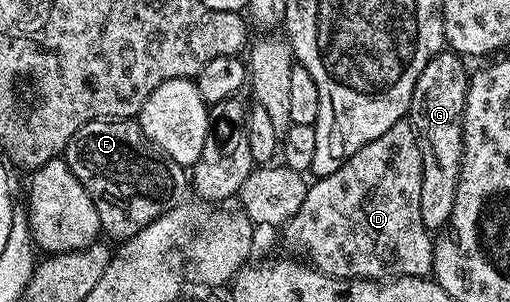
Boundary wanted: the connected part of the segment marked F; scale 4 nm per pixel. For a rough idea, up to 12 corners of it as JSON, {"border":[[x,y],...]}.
{"border":[[132,118],[81,125],[62,158],[123,242],[189,173]]}

